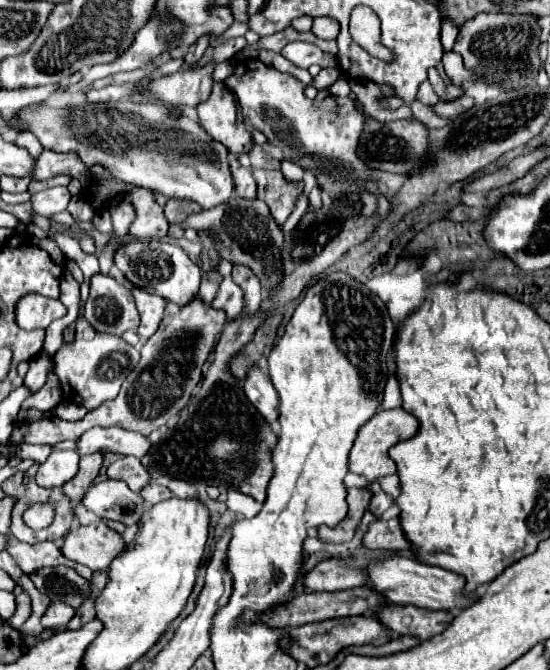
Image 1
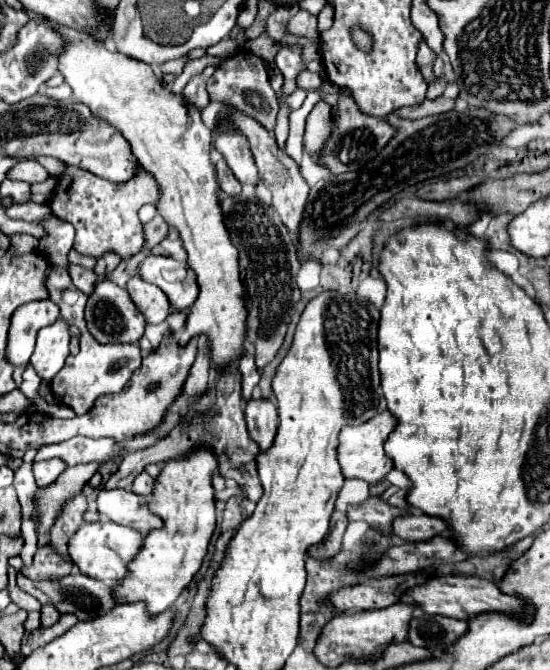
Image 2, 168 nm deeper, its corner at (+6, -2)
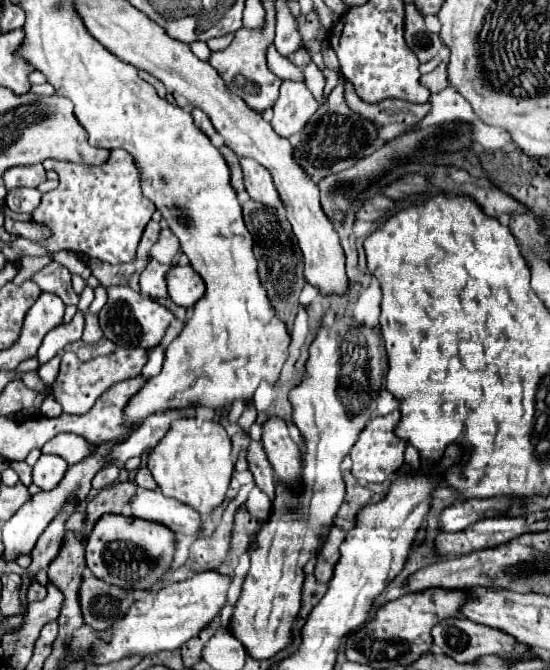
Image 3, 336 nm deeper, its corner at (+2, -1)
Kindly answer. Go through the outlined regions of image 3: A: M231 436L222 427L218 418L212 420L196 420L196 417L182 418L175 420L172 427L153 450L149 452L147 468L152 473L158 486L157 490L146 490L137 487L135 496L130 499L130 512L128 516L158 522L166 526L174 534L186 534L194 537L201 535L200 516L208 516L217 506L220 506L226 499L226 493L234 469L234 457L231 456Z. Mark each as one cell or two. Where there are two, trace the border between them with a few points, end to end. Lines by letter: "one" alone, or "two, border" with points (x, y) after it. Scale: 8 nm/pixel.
A: two, border (158, 489), (168, 497), (189, 505), (201, 515)

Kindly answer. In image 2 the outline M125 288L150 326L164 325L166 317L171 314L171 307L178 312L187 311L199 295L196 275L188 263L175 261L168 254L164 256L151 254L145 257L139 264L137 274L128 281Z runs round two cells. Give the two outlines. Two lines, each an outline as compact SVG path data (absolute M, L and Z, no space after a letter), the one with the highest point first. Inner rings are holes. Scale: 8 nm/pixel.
M168 254L149 255L139 264L137 274L165 293L171 307L187 311L199 295L194 271L187 262L175 261Z
M139 274L132 277L125 288L147 324L164 325L166 317L171 314L171 305L161 289L142 279Z

